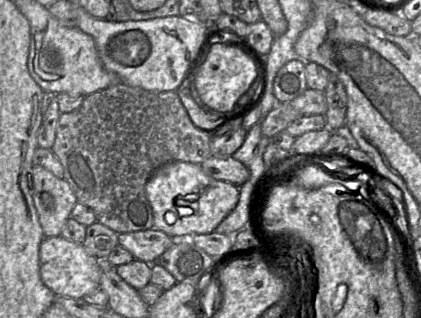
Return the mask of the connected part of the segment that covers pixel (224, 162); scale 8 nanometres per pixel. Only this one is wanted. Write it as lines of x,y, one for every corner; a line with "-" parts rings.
211,155
201,163
204,173
215,180
230,182
238,187
249,178
249,169
232,156

